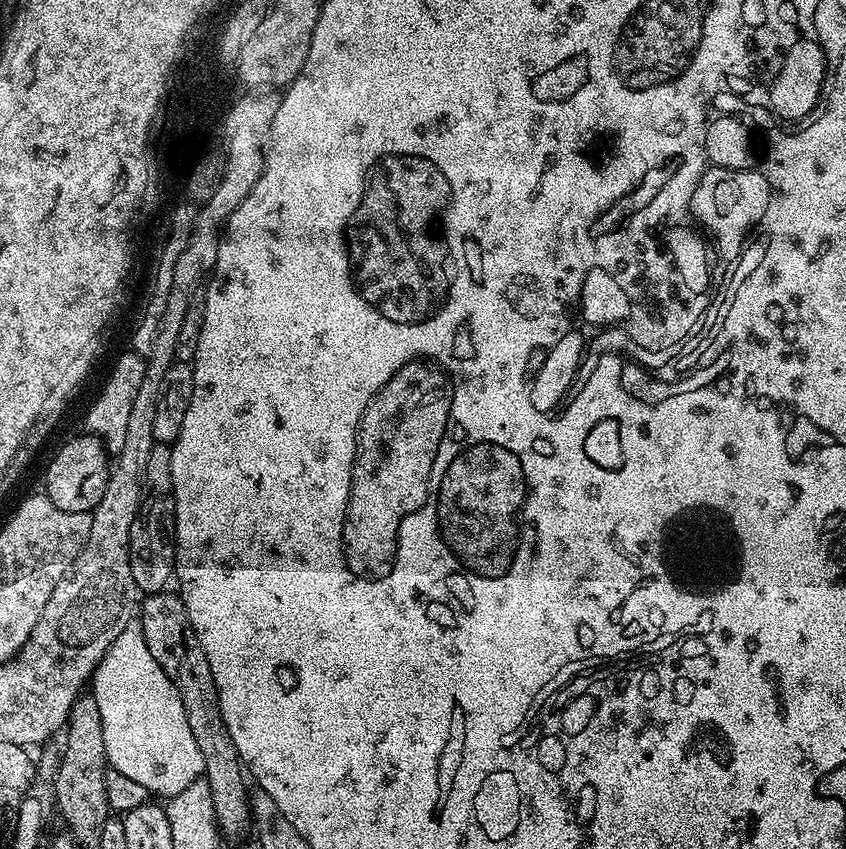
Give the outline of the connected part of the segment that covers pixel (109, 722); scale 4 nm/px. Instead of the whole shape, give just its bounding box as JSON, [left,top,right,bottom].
[90,622,203,798]

